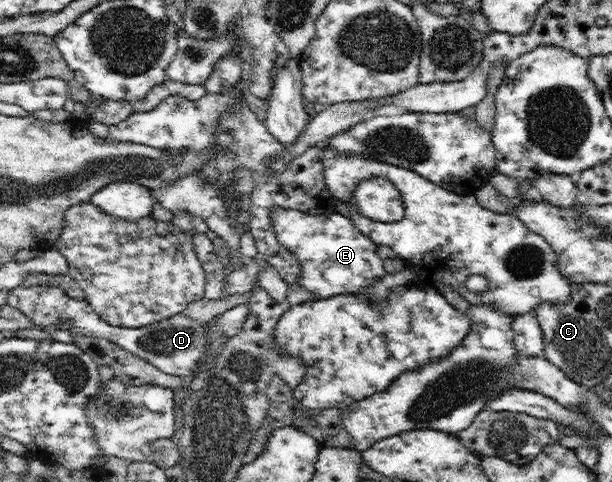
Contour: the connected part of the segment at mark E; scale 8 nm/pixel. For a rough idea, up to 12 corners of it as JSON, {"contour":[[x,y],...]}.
{"contour":[[276,209],[296,283],[320,298],[354,294],[386,273],[348,216]]}

